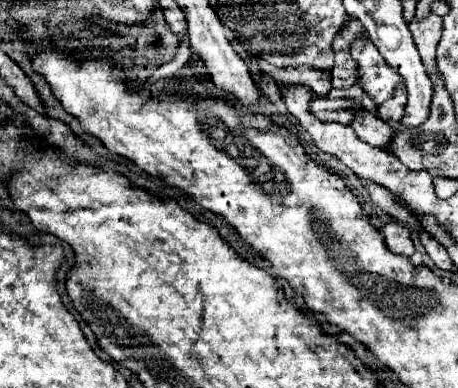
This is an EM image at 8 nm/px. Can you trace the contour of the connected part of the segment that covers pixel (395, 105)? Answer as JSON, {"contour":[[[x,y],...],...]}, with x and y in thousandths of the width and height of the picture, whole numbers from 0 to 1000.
{"contour":[[[871,214],[862,224],[862,245],[823,276],[823,296],[836,312],[876,312],[884,296],[884,271],[889,271],[889,229],[884,214]]]}

